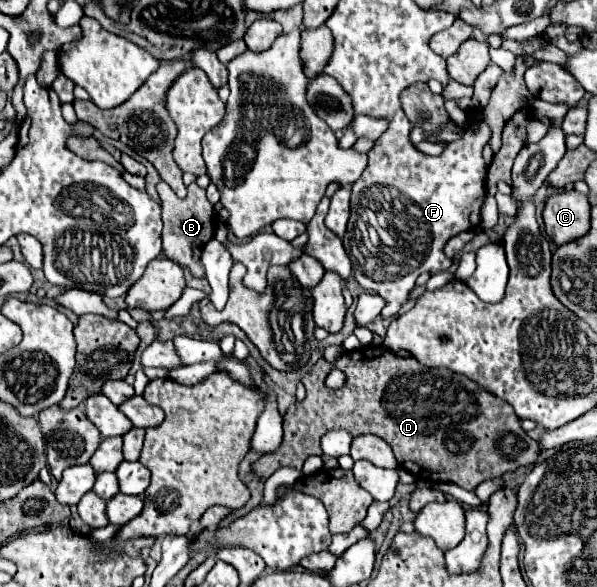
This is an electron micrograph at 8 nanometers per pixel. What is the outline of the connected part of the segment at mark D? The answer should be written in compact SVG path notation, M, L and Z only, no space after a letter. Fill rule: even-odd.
M363 346L355 352L345 352L335 364L319 358L317 364L303 376L303 380L307 396L301 404L293 404L287 408L283 416L283 442L279 450L263 454L253 466L253 470L261 478L269 478L275 470L283 466L301 470L307 456L321 456L319 440L329 430L347 430L353 436L375 434L393 448L399 466L403 470L409 470L417 480L429 484L455 482L469 492L473 492L485 480L499 478L507 472L517 470L519 466L535 464L539 456L535 440L527 436L527 432L521 428L521 420L515 416L513 408L505 400L489 394L463 374L455 374L447 368L425 368L415 358L399 358L383 346ZM333 368L339 368L347 376L343 388L339 390L331 390L325 386L325 378Z

